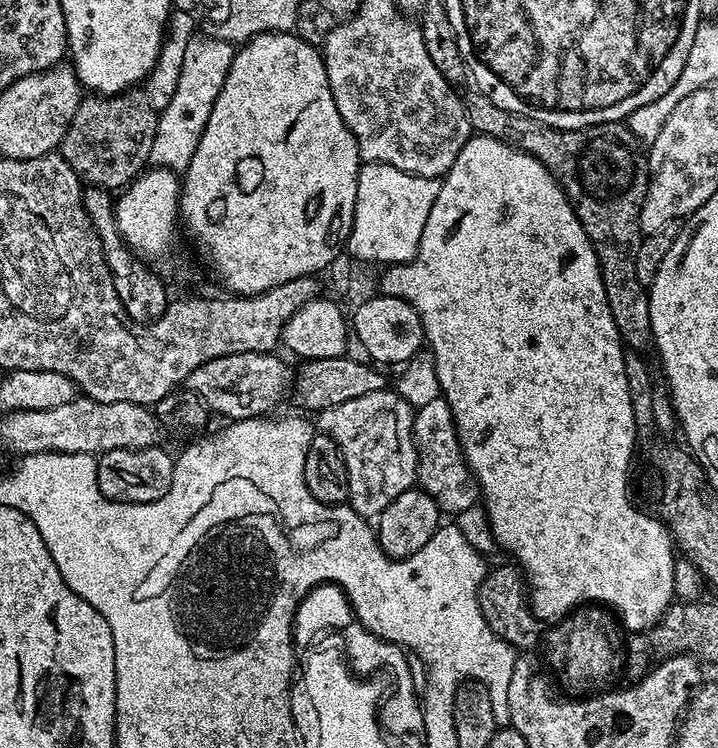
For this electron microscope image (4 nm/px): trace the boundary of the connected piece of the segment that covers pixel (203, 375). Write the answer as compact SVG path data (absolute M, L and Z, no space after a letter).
M247 352L246 354L226 354L222 358L210 358L210 362L202 362L188 375L187 391L198 394L213 413L225 416L225 421L249 420L255 416L267 417L268 412L284 395L289 395L294 384L294 372L291 372L272 352Z

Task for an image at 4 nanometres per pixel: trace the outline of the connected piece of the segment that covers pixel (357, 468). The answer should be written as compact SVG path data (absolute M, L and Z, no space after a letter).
M394 390L375 392L374 394L362 394L362 398L350 398L350 402L342 402L338 406L323 409L323 411L319 413L319 431L325 436L332 436L334 438L334 442L338 442L338 446L344 455L346 470L348 471L348 504L356 511L356 513L359 514L359 516L363 516L365 518L379 517L380 513L386 510L386 506L390 506L390 502L394 502L394 498L398 498L398 494L402 494L406 490L410 490L416 484L416 443L414 442L414 434L412 433L413 415L413 408L411 408L410 405L408 405Z

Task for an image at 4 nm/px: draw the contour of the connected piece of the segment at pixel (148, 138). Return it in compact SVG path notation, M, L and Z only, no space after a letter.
M143 90L119 92L117 96L88 94L74 110L74 118L58 152L85 185L123 190L149 167L158 114Z

